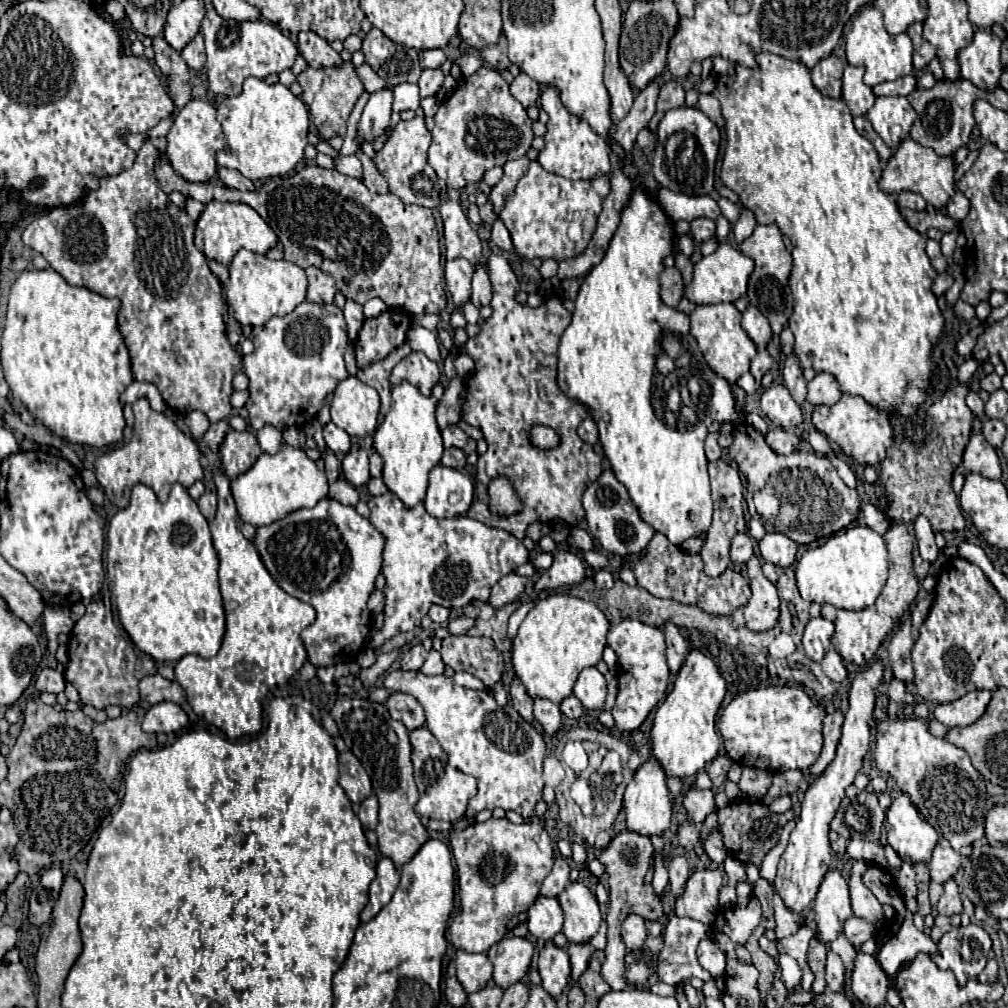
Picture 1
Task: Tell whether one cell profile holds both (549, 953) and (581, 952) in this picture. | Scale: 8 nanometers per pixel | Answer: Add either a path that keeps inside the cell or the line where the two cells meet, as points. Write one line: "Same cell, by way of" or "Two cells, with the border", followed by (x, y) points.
Two cells, with the border (564, 993), (566, 986), (569, 984), (571, 972), (570, 959), (566, 947)

